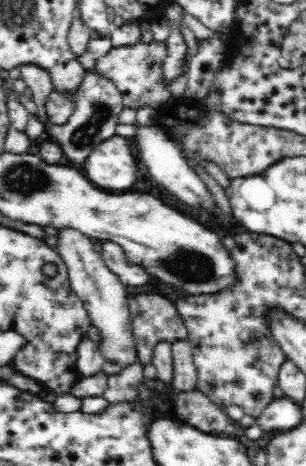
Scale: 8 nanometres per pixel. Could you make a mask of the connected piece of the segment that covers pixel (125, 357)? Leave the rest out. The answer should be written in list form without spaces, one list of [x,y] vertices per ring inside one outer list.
[[[66,227],[66,230],[60,230],[58,254],[66,262],[71,289],[84,303],[91,324],[100,330],[102,341],[99,343],[99,348],[104,359],[118,363],[124,369],[138,362],[136,341],[133,340],[132,325],[129,322],[129,297],[123,281],[107,267],[103,256],[94,250],[90,237],[84,236],[84,233],[78,232],[75,228]]]

